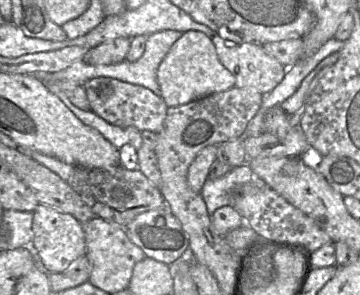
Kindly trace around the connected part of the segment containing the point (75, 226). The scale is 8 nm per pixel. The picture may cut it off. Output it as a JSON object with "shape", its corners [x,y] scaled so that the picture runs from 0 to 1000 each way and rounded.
{"shape":[[[108,688],[92,722],[86,844],[111,902],[133,929],[183,915],[208,881],[239,861],[231,763],[200,729]]]}

